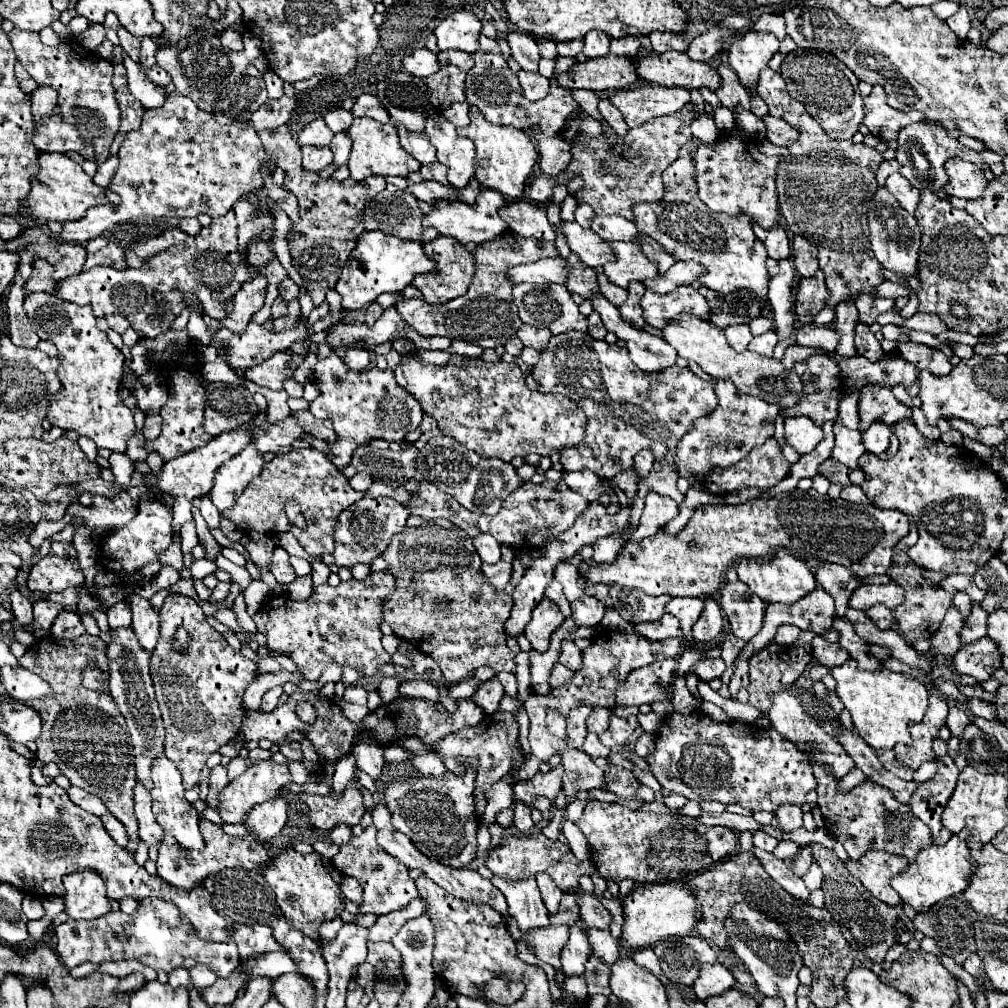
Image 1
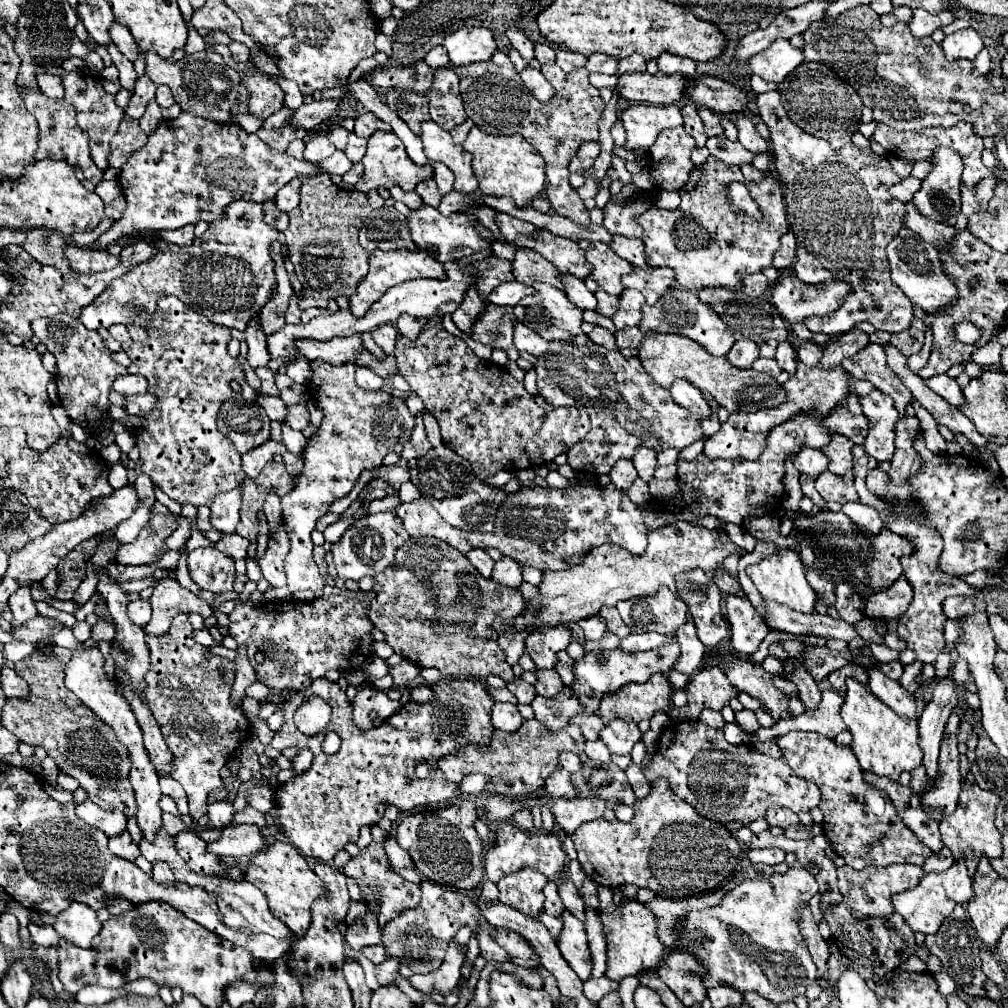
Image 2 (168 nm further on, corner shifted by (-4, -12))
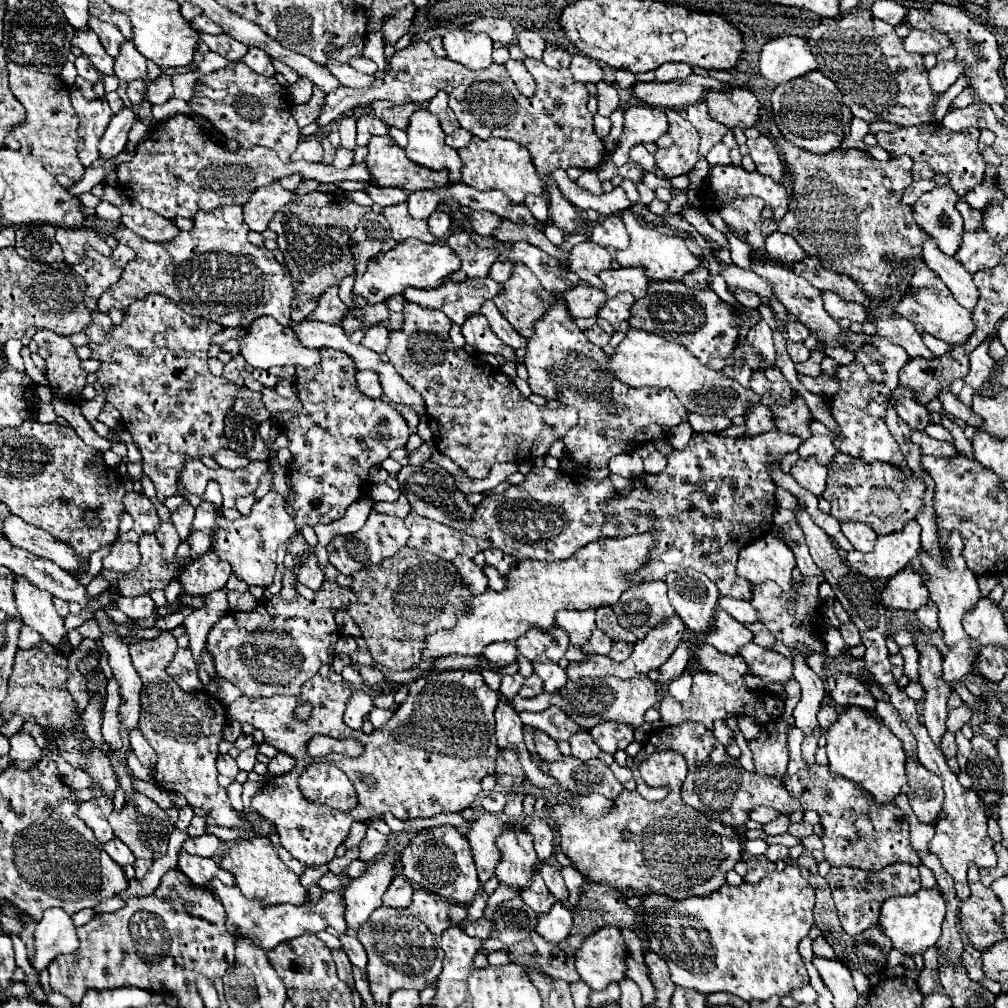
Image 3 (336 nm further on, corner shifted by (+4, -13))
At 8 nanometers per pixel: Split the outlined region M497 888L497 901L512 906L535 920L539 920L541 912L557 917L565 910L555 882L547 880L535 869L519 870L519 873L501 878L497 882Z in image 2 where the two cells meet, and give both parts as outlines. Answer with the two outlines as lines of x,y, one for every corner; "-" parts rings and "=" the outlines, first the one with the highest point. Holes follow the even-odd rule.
535,869
519,870
497,882
497,901
512,906
526,916
539,920
544,911
545,897
542,893
549,880
=
548,881
542,890
544,894
544,911
549,916
561,916
565,910
564,903
558,895
558,888
555,882

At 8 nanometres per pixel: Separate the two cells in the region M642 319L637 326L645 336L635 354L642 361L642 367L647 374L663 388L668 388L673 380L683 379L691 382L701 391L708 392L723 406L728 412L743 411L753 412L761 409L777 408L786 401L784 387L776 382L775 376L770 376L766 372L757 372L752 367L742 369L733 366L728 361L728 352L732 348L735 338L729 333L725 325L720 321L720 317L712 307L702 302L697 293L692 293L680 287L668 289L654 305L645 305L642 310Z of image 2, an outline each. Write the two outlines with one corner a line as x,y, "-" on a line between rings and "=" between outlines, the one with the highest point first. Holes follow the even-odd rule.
680,287
668,289
654,305
645,305
642,310
642,319
637,326
643,333
656,335
663,333
680,334
699,342
710,354
715,356
727,356
732,348
735,338
729,333
720,317
712,307
702,302
697,293
692,293
=
645,333
636,350
637,358
647,374
663,388
668,388
673,380
683,379
691,382
701,391
708,392
728,412
753,412
761,409
777,408
786,401
784,387
776,382
775,376
766,372
757,372
752,367
742,369
733,366
727,356
710,354
699,342
680,334
663,333
651,335

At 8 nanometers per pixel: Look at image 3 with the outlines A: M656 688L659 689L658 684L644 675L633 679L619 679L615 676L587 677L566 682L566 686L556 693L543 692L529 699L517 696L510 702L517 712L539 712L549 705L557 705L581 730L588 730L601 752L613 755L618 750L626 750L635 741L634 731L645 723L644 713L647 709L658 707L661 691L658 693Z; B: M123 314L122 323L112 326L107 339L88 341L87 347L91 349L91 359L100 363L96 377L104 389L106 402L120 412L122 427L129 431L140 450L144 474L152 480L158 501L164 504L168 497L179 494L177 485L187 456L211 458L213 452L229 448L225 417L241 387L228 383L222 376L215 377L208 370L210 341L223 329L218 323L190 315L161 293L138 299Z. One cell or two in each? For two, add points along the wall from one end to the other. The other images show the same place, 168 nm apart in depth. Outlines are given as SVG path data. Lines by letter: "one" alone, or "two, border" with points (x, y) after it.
A: two, border (634, 729), (623, 722), (604, 720), (588, 730)
B: one

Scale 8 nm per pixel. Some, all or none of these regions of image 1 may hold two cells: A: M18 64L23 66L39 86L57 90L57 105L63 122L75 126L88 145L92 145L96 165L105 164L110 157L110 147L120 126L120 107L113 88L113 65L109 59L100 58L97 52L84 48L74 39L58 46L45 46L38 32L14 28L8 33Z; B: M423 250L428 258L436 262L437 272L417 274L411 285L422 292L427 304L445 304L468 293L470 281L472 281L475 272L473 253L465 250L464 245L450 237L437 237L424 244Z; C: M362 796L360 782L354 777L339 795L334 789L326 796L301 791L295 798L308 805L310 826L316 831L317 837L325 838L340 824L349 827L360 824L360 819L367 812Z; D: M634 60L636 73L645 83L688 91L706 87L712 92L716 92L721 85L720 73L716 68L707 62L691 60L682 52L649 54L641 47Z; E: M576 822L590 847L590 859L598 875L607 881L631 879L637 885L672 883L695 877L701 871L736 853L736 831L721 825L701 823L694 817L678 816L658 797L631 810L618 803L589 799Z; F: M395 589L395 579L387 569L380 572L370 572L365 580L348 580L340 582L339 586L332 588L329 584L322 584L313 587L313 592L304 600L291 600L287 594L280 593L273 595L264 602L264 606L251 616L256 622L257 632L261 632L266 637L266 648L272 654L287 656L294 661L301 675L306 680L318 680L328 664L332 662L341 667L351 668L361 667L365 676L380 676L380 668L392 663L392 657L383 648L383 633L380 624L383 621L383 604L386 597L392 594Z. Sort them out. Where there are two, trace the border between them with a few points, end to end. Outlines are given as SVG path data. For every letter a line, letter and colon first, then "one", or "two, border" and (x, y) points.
A: one
B: one
C: one
D: one
E: one
F: one

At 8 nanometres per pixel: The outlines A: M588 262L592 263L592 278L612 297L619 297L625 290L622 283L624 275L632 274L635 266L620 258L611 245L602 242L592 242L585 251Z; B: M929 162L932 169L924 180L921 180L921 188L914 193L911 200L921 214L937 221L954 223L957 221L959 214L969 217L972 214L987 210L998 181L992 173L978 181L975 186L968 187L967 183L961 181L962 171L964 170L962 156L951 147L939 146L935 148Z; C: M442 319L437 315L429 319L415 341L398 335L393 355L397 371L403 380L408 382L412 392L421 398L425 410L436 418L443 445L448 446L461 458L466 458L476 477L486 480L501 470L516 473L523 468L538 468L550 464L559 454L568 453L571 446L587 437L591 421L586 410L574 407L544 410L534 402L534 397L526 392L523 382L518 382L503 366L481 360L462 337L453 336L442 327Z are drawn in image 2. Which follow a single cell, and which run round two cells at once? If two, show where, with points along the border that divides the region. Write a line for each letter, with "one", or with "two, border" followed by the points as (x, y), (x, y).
A: one
B: two, border (962, 182), (959, 185), (961, 213)
C: one

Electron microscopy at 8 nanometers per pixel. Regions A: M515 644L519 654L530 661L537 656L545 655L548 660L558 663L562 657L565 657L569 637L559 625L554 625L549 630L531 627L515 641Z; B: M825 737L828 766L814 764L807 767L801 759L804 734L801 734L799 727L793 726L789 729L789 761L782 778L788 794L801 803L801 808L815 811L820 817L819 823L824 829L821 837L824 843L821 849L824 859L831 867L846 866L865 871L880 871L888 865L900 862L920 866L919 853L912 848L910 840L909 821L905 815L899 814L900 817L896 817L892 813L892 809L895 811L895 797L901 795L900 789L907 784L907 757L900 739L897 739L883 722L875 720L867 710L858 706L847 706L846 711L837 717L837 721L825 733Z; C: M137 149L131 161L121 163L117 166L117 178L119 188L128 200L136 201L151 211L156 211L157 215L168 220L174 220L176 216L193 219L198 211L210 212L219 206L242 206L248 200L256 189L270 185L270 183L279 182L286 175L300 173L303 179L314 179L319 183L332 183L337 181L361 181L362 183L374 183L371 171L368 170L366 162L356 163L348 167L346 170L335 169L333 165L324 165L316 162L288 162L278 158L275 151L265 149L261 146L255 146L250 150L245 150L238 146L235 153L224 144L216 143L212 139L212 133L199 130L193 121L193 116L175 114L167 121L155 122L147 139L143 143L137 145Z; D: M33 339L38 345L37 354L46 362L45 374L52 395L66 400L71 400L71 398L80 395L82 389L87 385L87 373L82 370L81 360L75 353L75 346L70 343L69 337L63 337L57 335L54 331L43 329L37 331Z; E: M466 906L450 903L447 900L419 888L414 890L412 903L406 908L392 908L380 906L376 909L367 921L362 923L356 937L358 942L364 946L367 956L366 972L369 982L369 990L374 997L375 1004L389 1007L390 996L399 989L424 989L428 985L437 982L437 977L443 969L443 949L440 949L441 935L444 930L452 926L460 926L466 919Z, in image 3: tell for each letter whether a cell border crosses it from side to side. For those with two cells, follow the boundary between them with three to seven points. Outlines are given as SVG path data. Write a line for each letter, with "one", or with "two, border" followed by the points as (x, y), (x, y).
A: one
B: two, border (828, 766), (832, 774), (853, 781), (863, 791), (867, 792), (875, 802), (892, 804)
C: one
D: one
E: one

